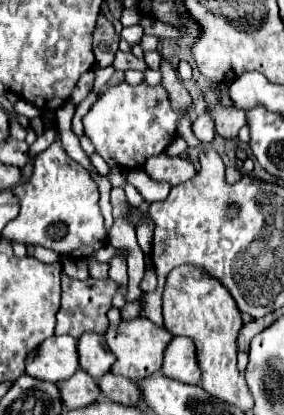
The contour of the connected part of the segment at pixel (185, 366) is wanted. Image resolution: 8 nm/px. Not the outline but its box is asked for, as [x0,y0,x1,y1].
[161,336,201,384]

